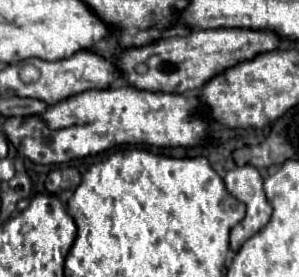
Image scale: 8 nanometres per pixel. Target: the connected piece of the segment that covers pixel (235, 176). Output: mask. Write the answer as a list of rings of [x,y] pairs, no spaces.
[[[236,166],[232,168],[224,184],[228,192],[238,198],[240,202],[246,204],[248,212],[242,222],[238,222],[232,232],[230,232],[230,248],[234,252],[240,250],[240,246],[254,236],[260,228],[264,228],[270,222],[272,216],[272,206],[268,204],[264,190],[262,190],[262,176],[254,166]]]

